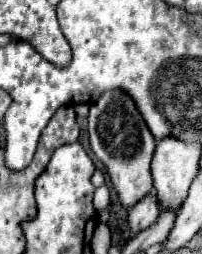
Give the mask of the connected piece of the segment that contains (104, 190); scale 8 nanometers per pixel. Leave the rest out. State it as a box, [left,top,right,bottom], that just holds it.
[93,186,109,212]

